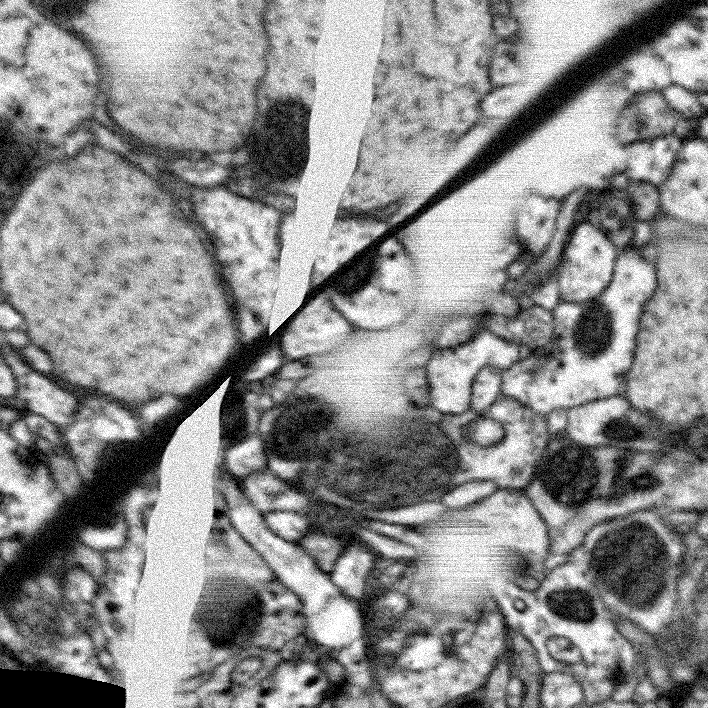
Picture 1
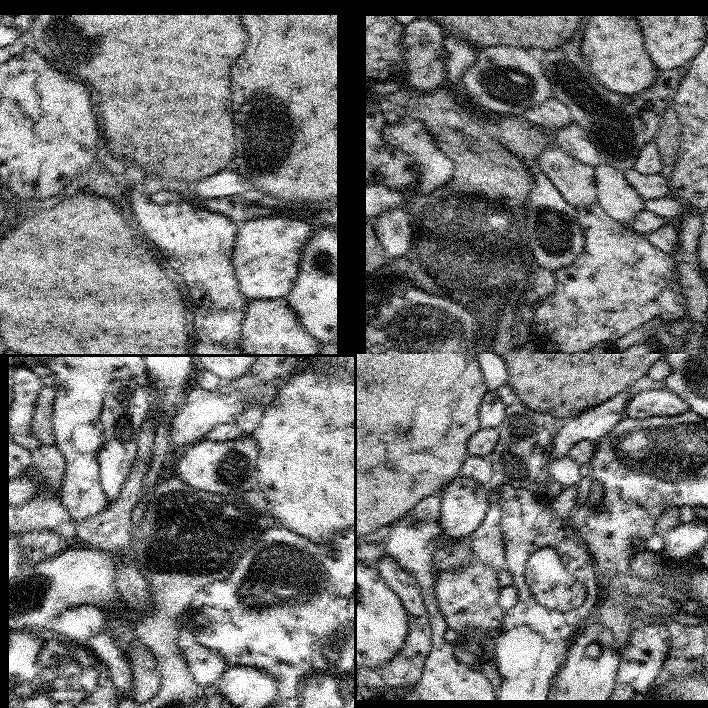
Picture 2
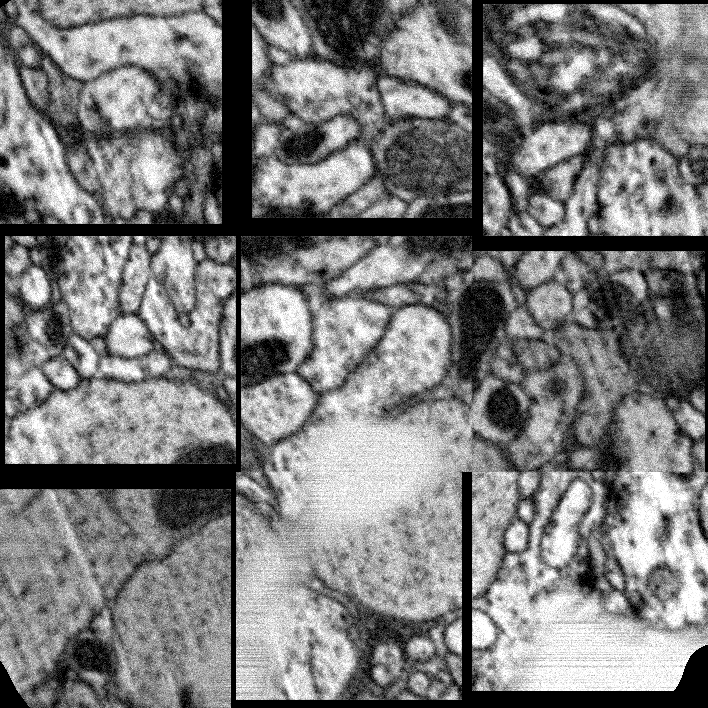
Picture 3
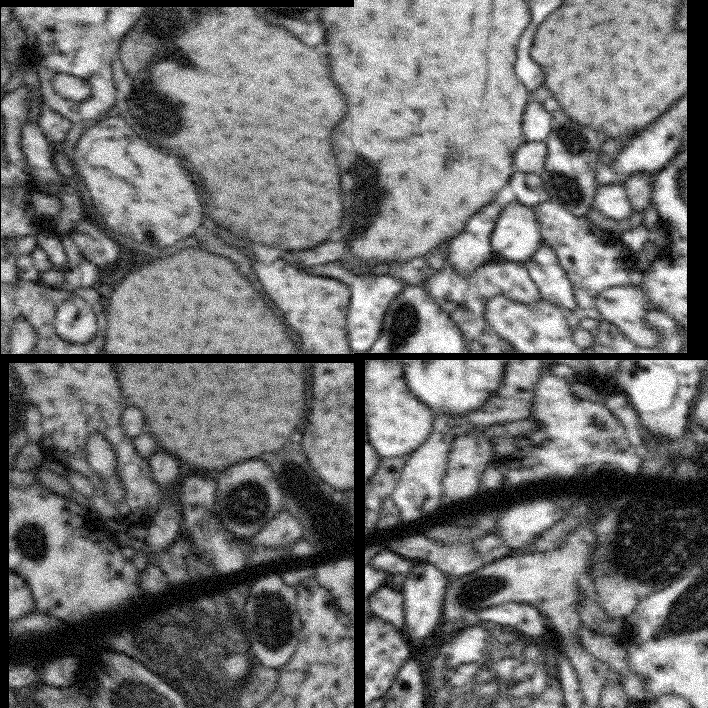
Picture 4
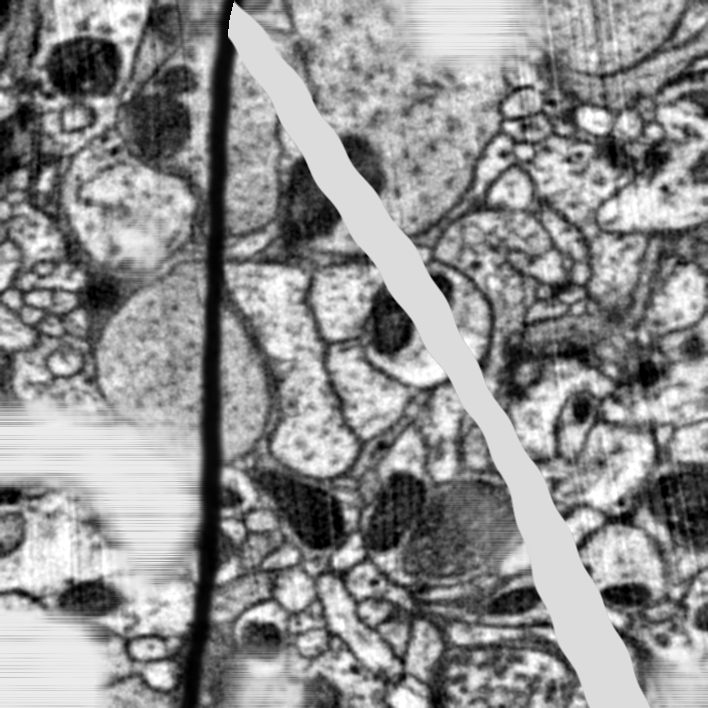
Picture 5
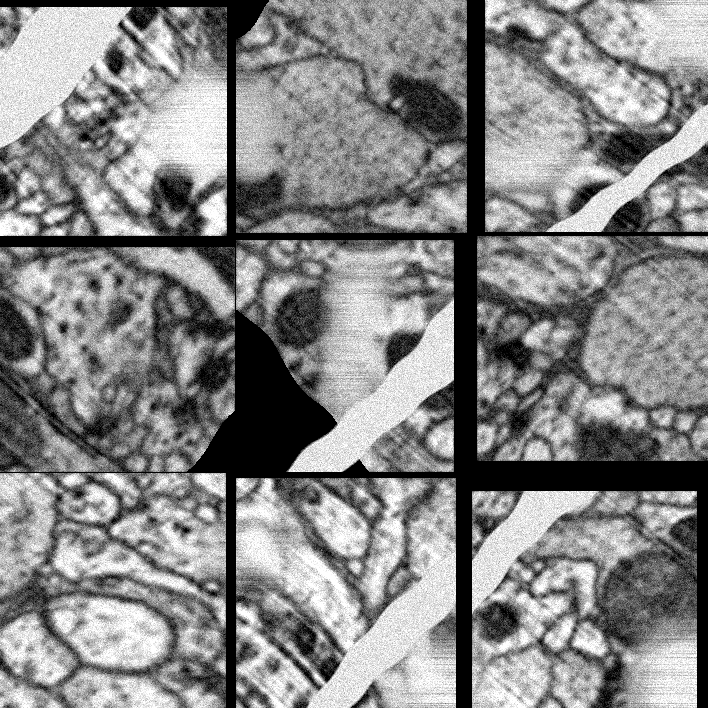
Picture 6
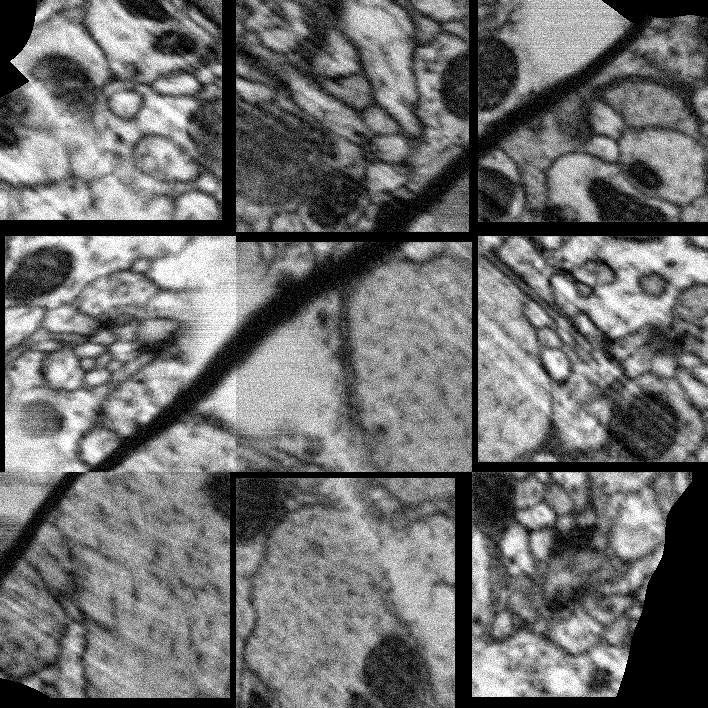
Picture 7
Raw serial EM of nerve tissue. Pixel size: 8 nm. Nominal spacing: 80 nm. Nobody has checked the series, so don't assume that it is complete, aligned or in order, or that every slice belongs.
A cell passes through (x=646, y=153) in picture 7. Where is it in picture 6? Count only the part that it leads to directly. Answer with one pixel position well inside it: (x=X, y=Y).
(x=511, y=688)

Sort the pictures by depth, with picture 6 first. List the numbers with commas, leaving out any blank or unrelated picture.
6, 2, 4, 3, 5, 1, 7

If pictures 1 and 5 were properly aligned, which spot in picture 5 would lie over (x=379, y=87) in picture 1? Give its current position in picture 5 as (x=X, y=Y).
(x=386, y=106)

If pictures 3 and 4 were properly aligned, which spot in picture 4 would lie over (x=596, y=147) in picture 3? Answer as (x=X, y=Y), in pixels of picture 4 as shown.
(x=399, y=647)

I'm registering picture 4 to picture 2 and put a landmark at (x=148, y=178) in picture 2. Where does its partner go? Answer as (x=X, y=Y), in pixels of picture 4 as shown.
(x=259, y=241)

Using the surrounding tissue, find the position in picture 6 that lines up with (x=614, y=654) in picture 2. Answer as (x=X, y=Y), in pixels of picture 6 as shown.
(x=327, y=484)

